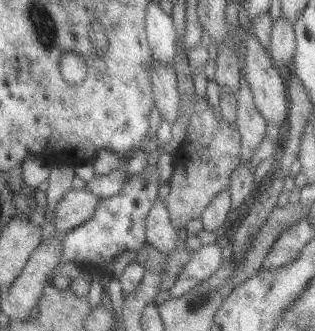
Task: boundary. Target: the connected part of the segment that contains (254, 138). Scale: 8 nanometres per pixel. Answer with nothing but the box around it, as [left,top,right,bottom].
[234,76,265,163]

